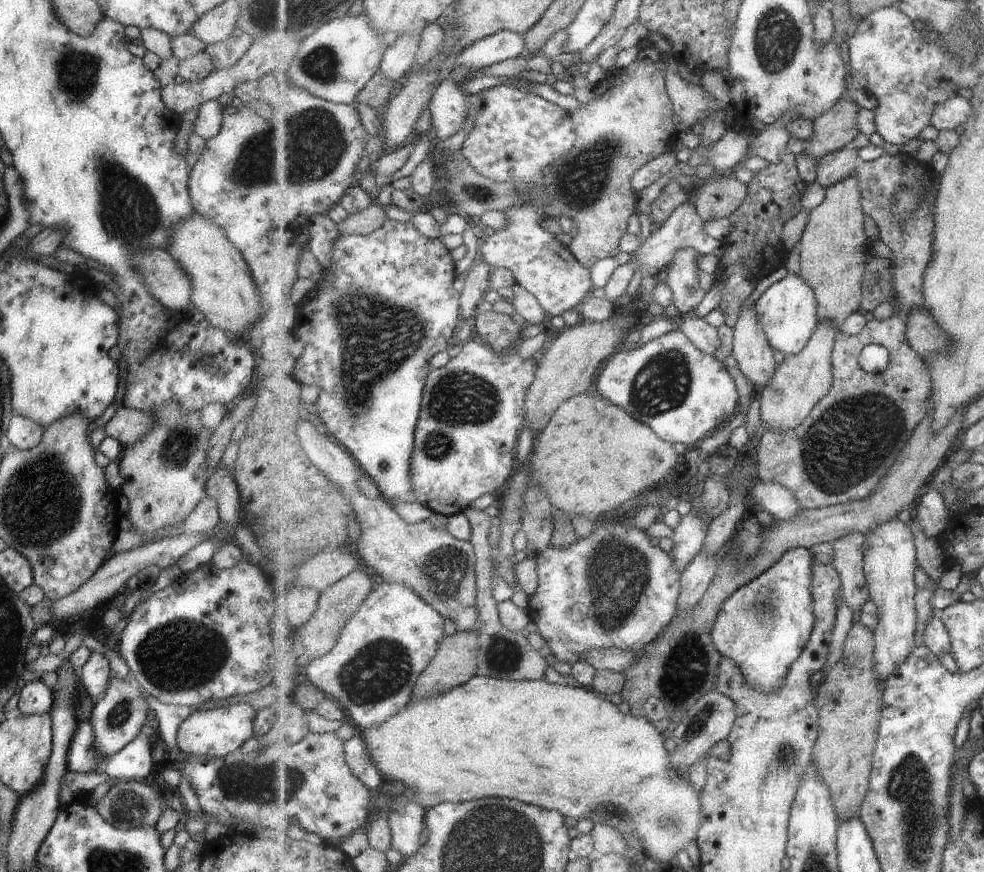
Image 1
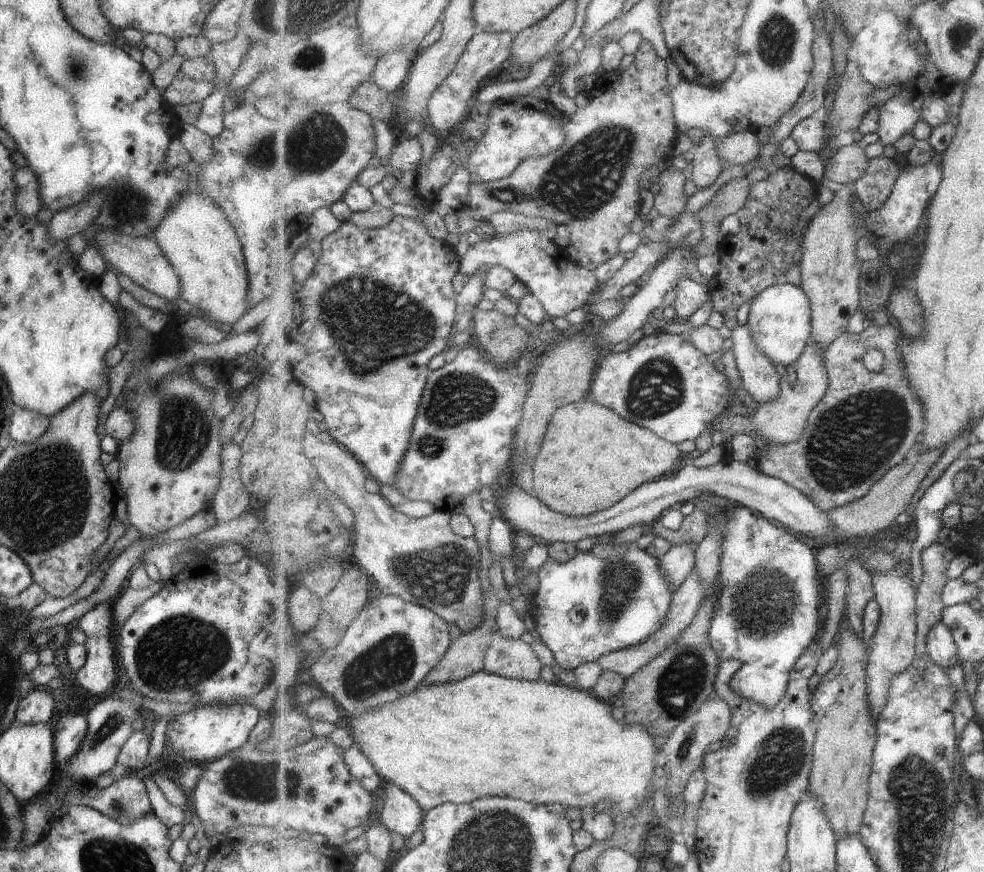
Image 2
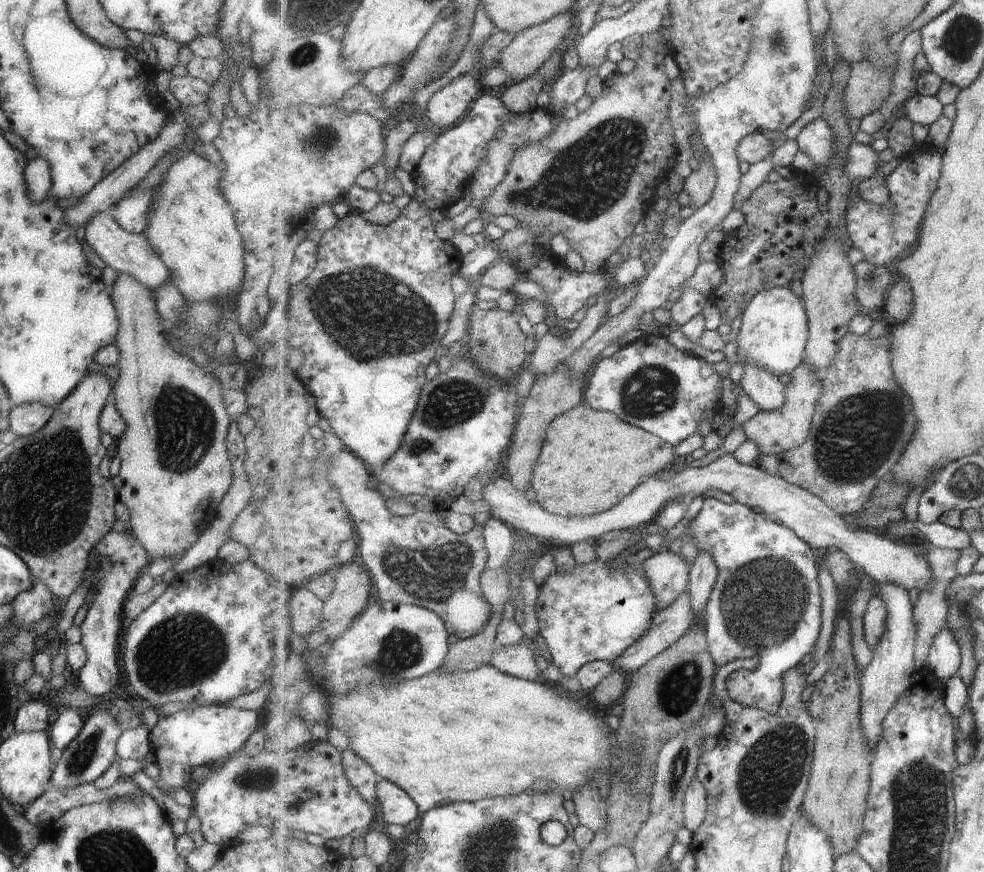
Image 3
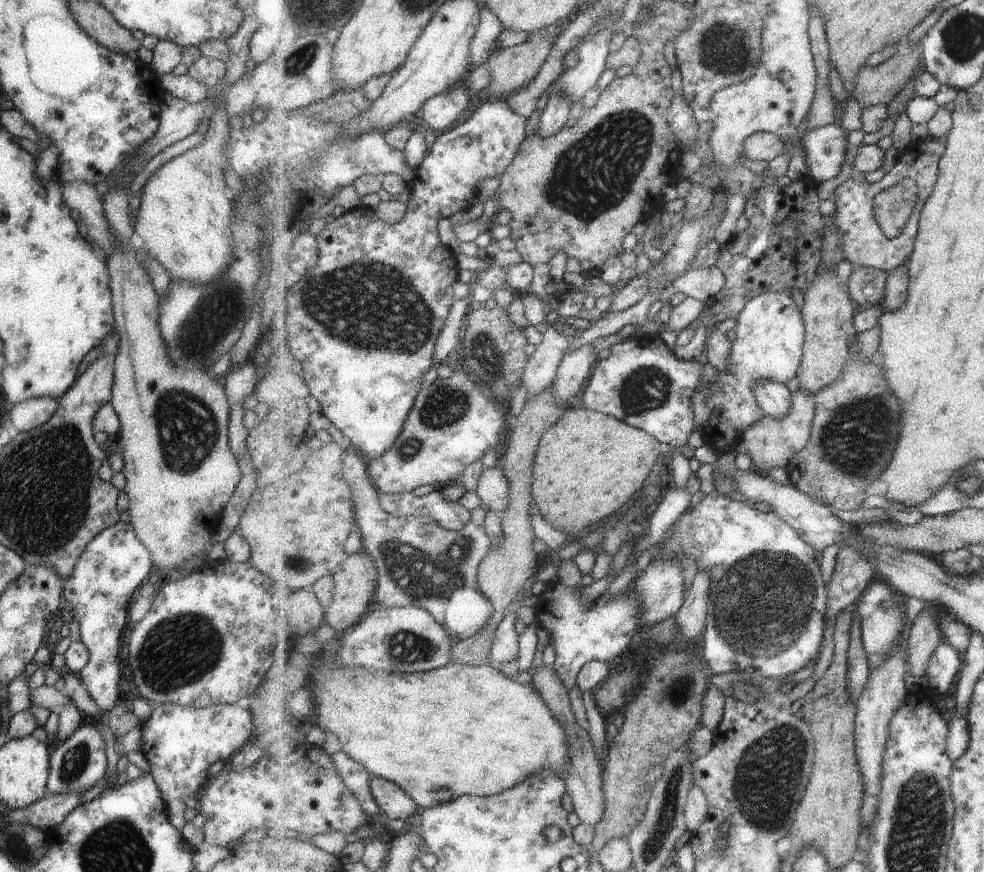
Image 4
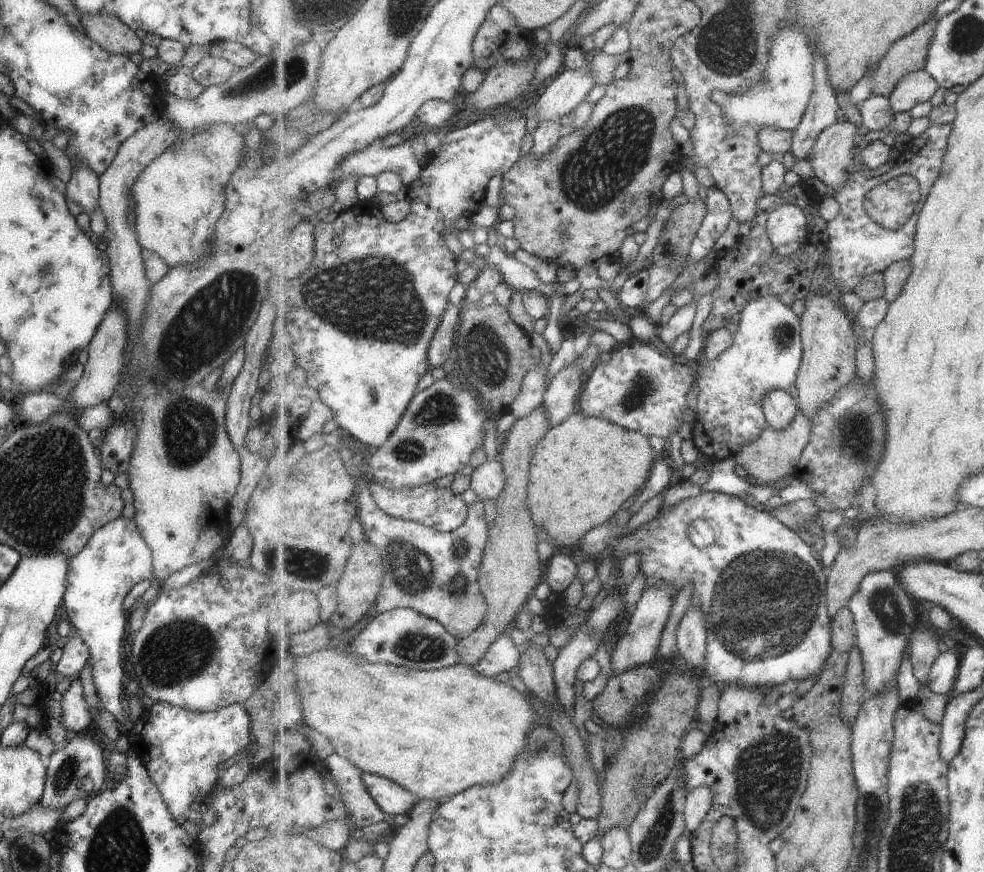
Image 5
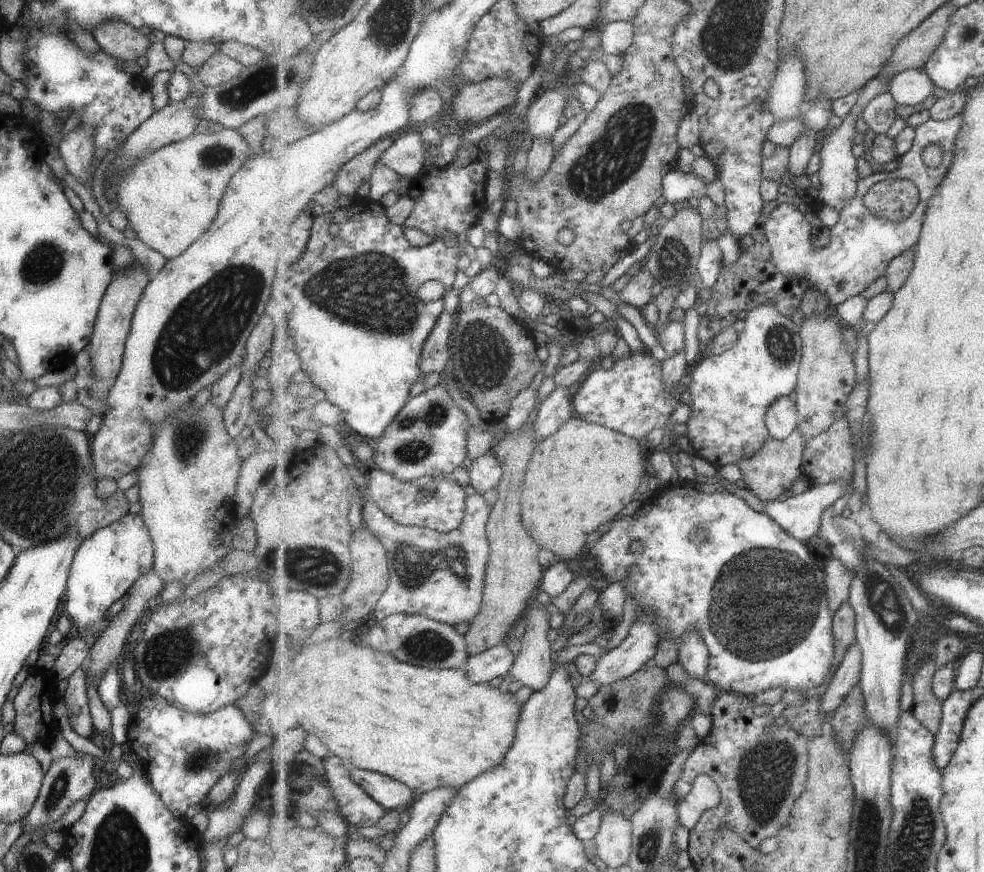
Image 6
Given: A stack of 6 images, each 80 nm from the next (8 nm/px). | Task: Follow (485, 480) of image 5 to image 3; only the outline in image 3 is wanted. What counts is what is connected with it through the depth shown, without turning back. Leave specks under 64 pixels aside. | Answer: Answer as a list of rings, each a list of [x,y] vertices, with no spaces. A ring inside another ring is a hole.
[[[725,453],[717,457],[710,465],[706,467],[687,466],[683,472],[676,474],[674,478],[668,481],[658,480],[655,476],[650,476],[643,484],[640,484],[627,498],[623,499],[616,507],[610,511],[599,513],[590,517],[570,517],[565,518],[561,515],[550,513],[543,508],[539,501],[529,500],[527,494],[520,491],[505,474],[501,477],[501,473],[493,476],[490,483],[487,483],[482,490],[483,500],[486,500],[491,508],[491,515],[500,518],[502,521],[509,523],[513,528],[533,536],[539,536],[544,540],[544,543],[552,545],[554,542],[563,542],[565,546],[572,547],[575,542],[581,540],[587,541],[591,538],[600,539],[603,534],[611,532],[611,530],[635,530],[643,531],[644,527],[650,522],[653,522],[657,513],[670,503],[672,500],[682,498],[685,494],[693,494],[701,496],[705,490],[717,489],[721,492],[731,494],[735,500],[750,506],[751,508],[761,508],[763,512],[768,515],[774,516],[775,519],[780,520],[784,525],[787,525],[792,531],[798,533],[804,541],[807,541],[818,553],[822,554],[827,550],[841,549],[845,551],[851,560],[859,566],[865,574],[872,577],[876,584],[880,583],[893,583],[903,587],[905,590],[930,591],[932,583],[934,582],[934,572],[931,565],[927,562],[925,556],[918,555],[910,549],[910,546],[901,544],[899,540],[889,540],[875,532],[869,530],[862,530],[860,526],[851,526],[842,515],[835,512],[828,504],[825,504],[821,498],[811,494],[807,489],[787,482],[783,477],[769,474],[764,468],[756,465],[744,465],[735,458],[734,453]]]

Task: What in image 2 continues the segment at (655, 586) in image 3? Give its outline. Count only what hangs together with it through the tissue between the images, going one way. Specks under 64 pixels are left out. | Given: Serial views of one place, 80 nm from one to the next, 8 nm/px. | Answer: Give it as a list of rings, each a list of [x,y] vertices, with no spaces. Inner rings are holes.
[[[692,545],[671,546],[663,556],[659,556],[659,560],[662,562],[662,575],[673,592],[677,592],[684,580],[694,572],[696,550]]]

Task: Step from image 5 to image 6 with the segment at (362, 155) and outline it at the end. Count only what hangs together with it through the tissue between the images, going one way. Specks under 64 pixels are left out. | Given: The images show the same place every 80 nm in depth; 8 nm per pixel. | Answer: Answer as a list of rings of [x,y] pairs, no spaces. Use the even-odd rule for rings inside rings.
[[[409,133],[395,138],[395,144],[379,157],[389,168],[393,168],[395,173],[411,180],[421,174],[421,168],[429,155],[430,148],[427,151],[420,134]]]

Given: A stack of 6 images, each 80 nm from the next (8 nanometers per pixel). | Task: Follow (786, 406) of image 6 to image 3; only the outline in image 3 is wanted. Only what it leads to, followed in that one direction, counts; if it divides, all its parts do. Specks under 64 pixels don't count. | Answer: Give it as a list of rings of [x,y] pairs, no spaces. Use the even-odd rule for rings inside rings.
[[[754,364],[742,366],[742,388],[759,411],[778,411],[785,406],[787,386],[778,376]]]

